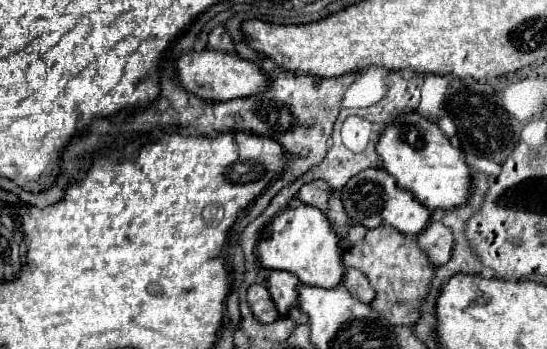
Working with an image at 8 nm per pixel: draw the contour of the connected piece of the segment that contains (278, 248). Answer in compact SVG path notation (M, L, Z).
M297 204L281 210L261 232L257 242L257 258L265 270L287 270L299 276L301 284L335 288L343 278L339 238L331 230L325 214L313 206Z

